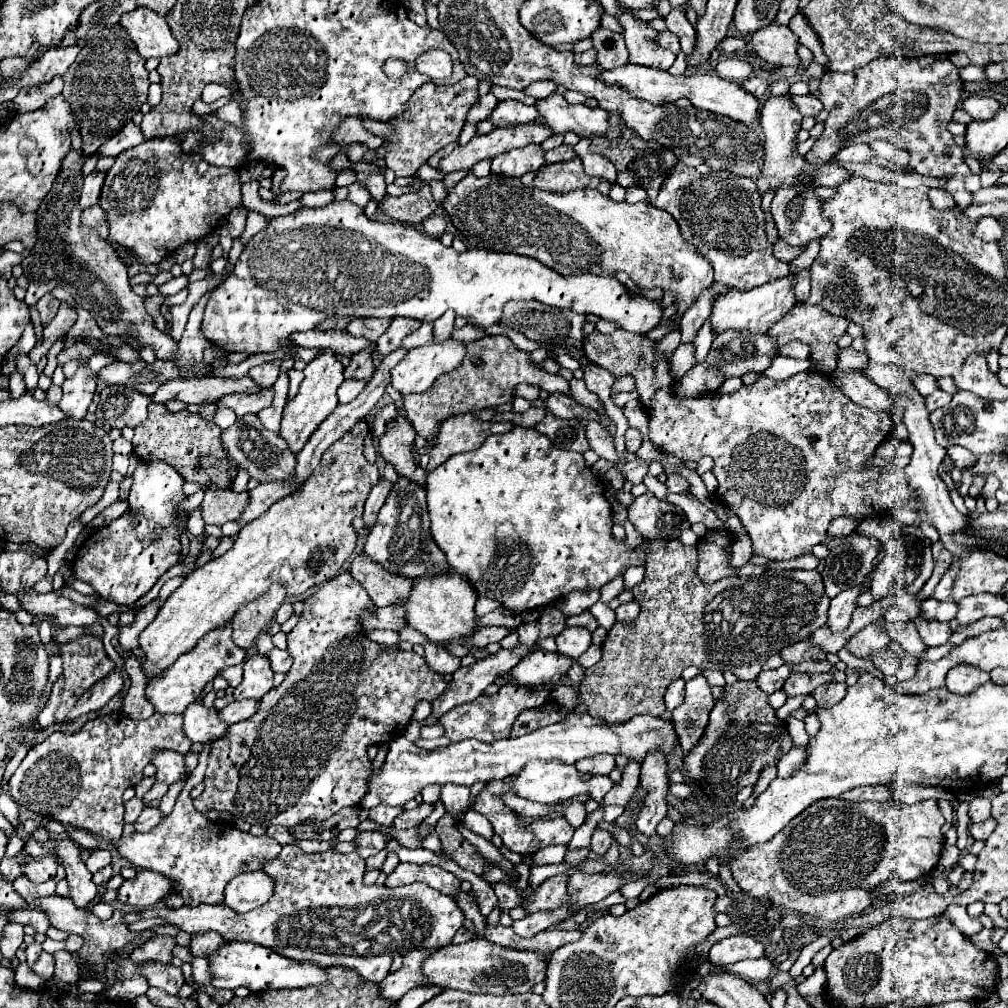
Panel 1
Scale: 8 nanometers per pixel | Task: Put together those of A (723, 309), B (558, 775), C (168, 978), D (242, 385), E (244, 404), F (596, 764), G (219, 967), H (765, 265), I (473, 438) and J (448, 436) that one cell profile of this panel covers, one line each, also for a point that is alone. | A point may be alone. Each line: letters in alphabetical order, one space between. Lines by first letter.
A
B
C
D
E
F
G
H
I J

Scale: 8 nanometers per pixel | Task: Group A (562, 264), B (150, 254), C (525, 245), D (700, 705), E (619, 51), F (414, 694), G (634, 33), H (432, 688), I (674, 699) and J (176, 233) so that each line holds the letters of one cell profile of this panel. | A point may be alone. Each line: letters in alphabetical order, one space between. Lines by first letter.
A C
B J
D
E
F H
G
I

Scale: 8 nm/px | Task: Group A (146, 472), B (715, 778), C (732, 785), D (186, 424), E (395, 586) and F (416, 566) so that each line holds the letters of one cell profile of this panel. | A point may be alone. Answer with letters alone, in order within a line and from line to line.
A
B C
D
E
F

